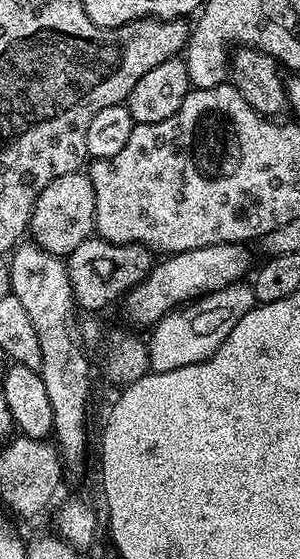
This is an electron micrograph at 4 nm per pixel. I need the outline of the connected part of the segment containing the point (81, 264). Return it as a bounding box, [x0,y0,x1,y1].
[67,236,155,312]

